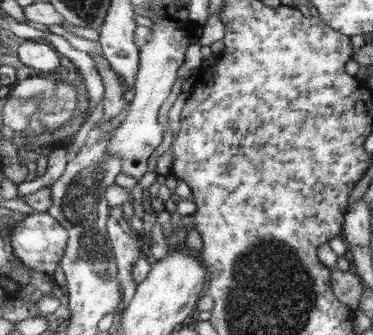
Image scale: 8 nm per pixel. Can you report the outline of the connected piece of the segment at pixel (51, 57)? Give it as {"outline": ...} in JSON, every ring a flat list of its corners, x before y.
{"outline":[[28,40,18,50,19,60,32,67,38,76,52,75,56,67,60,67,61,55,45,40]]}

